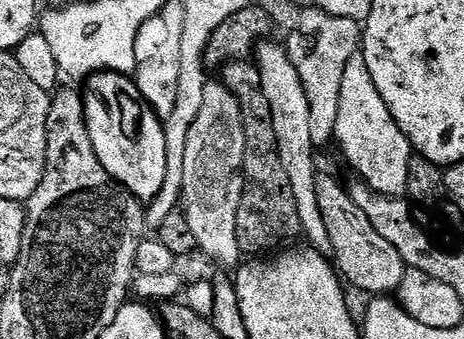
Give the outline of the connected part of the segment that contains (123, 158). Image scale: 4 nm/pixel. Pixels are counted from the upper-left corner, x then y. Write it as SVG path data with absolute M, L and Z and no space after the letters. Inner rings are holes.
M97 72L91 76L84 89L83 101L85 119L91 145L94 146L102 167L118 185L131 192L142 203L149 203L157 197L166 178L167 151L162 139L161 120L147 111L135 80L123 72Z

